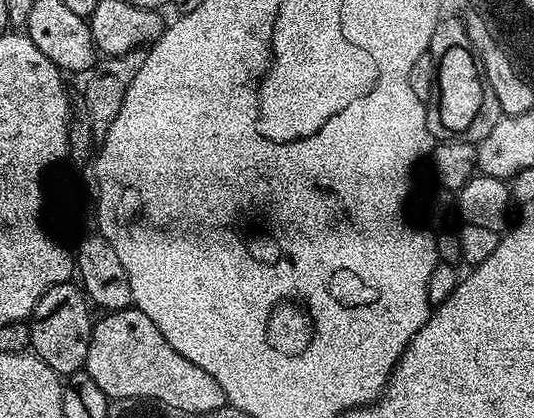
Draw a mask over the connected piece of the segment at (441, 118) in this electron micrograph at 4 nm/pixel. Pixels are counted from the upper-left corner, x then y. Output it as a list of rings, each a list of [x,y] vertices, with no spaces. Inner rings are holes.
[[[458,17],[446,18],[439,18],[428,48],[437,68],[436,83],[432,85],[432,105],[426,107],[428,129],[438,141],[477,145],[481,139],[488,137],[488,133],[492,133],[492,125],[496,125],[503,114],[496,101],[496,93],[492,93],[488,81],[478,79],[478,71],[474,71],[474,59],[466,55],[469,35],[463,20]]]

